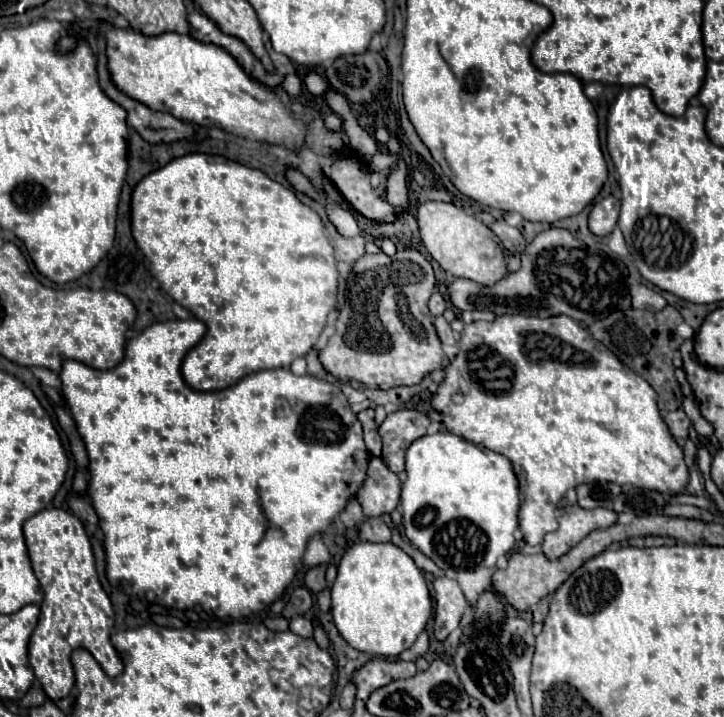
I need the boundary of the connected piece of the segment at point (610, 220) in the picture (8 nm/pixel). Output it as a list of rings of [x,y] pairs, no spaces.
[[[609,195],[593,205],[589,213],[589,231],[599,237],[605,237],[617,225],[617,217],[619,217],[619,199]]]

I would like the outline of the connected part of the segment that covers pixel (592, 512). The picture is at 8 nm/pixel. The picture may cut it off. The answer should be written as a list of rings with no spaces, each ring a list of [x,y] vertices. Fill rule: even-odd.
[[[569,505],[561,509],[557,521],[559,529],[547,533],[541,543],[541,551],[549,561],[565,555],[573,545],[577,545],[577,541],[581,541],[591,531],[613,525],[617,521],[617,513],[601,507],[583,509],[579,505]]]

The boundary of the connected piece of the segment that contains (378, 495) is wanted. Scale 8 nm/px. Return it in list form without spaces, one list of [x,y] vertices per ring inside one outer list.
[[[371,457],[367,465],[367,479],[357,491],[357,501],[361,503],[363,513],[367,517],[381,517],[383,513],[391,513],[399,503],[399,491],[401,491],[401,481],[397,479],[397,475],[389,471],[379,457]]]

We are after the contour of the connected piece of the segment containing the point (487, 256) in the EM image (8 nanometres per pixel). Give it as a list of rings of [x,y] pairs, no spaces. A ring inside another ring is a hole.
[[[425,201],[417,209],[417,223],[419,223],[421,243],[447,275],[465,277],[485,287],[495,285],[507,275],[509,251],[503,247],[499,237],[481,221],[473,219],[453,203]]]

